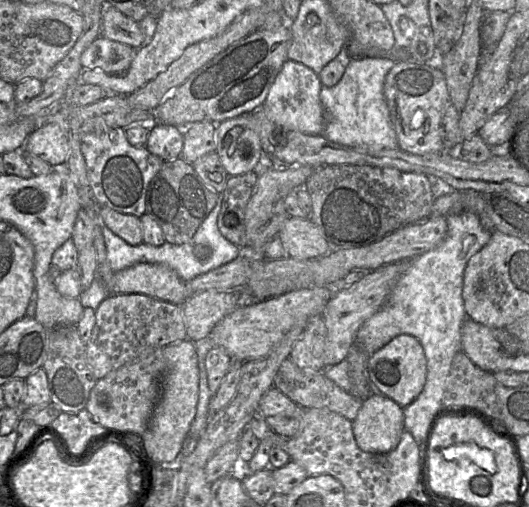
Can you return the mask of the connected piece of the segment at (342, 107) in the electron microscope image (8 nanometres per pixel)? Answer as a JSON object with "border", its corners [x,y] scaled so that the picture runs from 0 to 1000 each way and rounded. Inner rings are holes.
{"border":[[[724,112],[656,114],[654,136],[645,156],[626,172],[609,168],[605,199],[616,225],[611,266],[618,274],[652,288],[754,292],[726,189],[728,152],[745,128],[743,116]]]}

